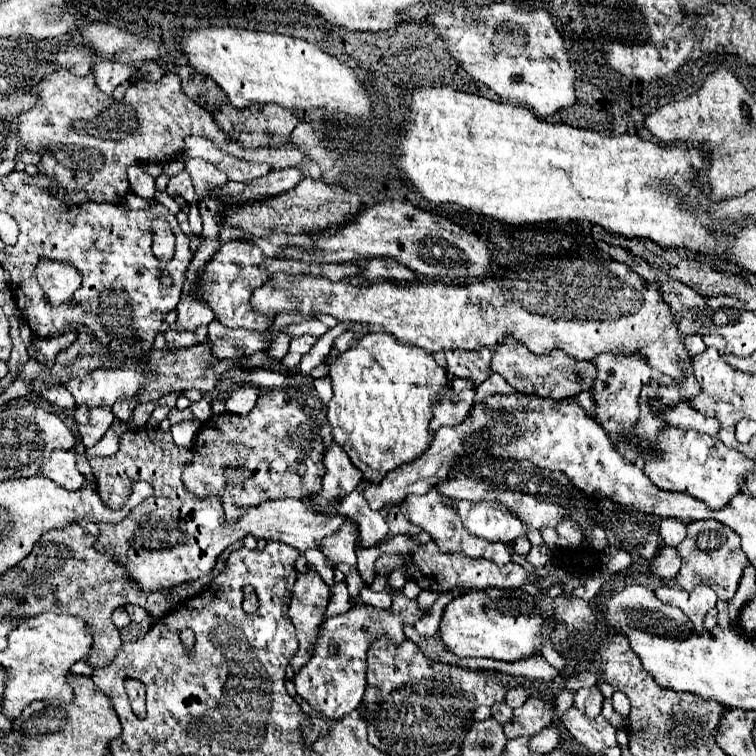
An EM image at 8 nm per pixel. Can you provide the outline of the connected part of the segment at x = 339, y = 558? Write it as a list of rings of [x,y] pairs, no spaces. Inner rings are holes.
[[[347,522],[341,526],[341,530],[329,538],[323,540],[323,554],[333,562],[345,562],[349,566],[357,566],[357,558],[355,558],[355,542],[353,542],[353,524]]]

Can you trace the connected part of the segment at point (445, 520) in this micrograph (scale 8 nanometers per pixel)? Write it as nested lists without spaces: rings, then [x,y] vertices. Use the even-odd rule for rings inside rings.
[[[431,488],[423,496],[415,496],[415,494],[407,496],[403,502],[403,512],[409,516],[409,520],[413,524],[419,524],[425,532],[429,532],[433,536],[433,540],[439,544],[441,552],[465,552],[471,558],[489,558],[497,564],[509,564],[511,562],[511,552],[497,552],[497,548],[501,550],[501,544],[497,546],[497,542],[487,542],[487,540],[471,536],[463,528],[455,506],[449,502],[449,498],[443,498],[439,494],[439,490],[435,490],[435,488]]]

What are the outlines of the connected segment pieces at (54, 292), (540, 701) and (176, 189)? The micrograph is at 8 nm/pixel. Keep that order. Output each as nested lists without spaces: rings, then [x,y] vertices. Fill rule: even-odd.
[[[47,258],[39,260],[35,274],[37,274],[41,288],[47,294],[47,300],[54,305],[69,300],[81,282],[79,272],[73,270],[71,264],[55,262],[55,260],[47,260]]]
[[[531,696],[523,706],[513,710],[513,720],[503,726],[507,738],[533,736],[543,728],[551,726],[555,720],[555,698]]]
[[[185,170],[169,180],[169,184],[167,184],[167,194],[169,194],[169,196],[183,196],[189,205],[199,202],[199,198],[197,198],[195,192],[193,192],[191,176],[189,176]]]

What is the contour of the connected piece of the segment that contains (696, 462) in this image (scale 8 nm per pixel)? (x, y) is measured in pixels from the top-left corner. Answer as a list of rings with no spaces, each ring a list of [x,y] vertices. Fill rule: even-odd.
[[[679,428],[663,430],[653,446],[663,452],[663,458],[645,462],[643,472],[651,478],[651,482],[661,490],[691,494],[693,498],[699,498],[711,506],[711,510],[721,510],[721,506],[727,506],[735,494],[743,492],[747,476],[755,470],[755,462],[751,462],[751,458],[727,448],[723,442],[719,442],[719,438],[697,434],[693,430],[683,434]]]

